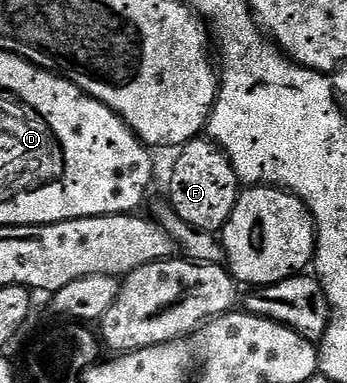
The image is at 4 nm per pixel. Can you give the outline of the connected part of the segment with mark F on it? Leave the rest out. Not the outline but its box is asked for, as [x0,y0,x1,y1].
[169,137,241,233]

